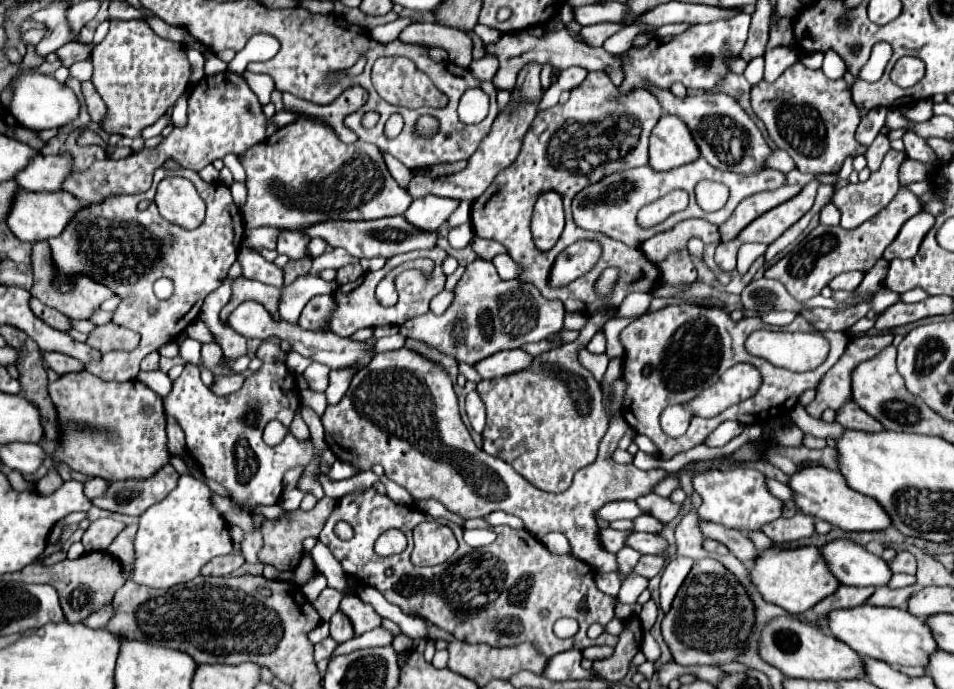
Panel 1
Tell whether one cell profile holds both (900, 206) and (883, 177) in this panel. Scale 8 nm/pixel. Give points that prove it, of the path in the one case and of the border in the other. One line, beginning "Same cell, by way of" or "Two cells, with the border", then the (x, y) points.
Two cells, with the border (840, 225), (845, 229), (857, 228), (866, 220), (876, 216), (880, 210), (883, 210), (896, 197), (901, 186), (898, 177), (899, 167), (907, 157)

